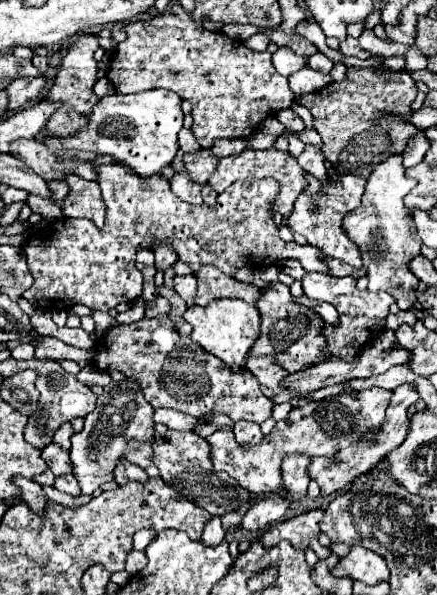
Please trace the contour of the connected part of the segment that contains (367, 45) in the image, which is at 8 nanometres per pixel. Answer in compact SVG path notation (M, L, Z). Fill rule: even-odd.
M364 28L358 38L360 46L369 51L372 56L382 56L384 58L403 55L408 46L394 44L391 40L383 40L377 37L373 30Z

